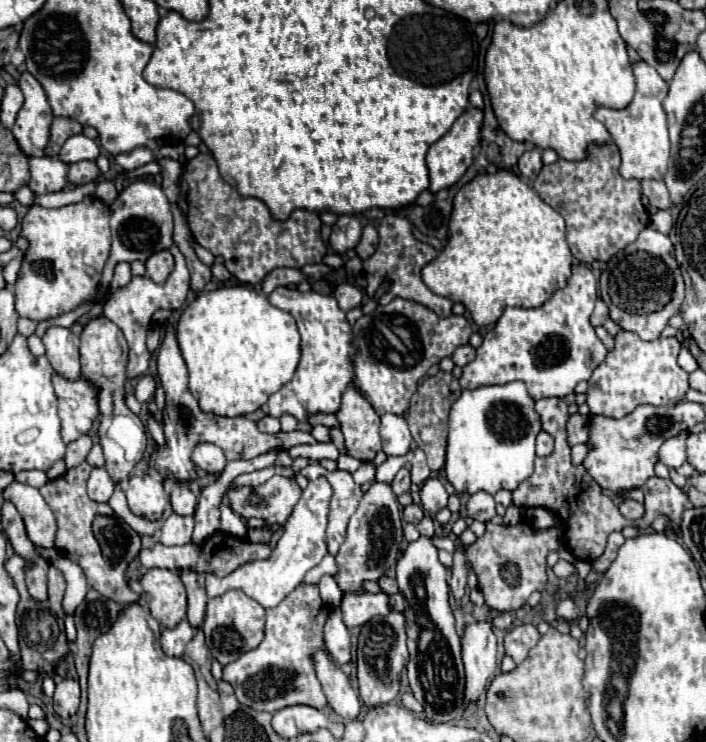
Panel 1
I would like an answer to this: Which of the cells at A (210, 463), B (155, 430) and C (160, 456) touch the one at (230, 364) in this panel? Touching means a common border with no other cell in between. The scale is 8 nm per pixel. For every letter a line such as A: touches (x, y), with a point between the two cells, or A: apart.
A: apart
B: apart
C: touches (189, 387)

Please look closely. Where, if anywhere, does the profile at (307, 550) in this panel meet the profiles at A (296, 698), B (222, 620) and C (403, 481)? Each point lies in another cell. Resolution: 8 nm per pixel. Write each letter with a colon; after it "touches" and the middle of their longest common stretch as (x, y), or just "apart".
A: touches (284, 598)
B: touches (244, 593)
C: apart

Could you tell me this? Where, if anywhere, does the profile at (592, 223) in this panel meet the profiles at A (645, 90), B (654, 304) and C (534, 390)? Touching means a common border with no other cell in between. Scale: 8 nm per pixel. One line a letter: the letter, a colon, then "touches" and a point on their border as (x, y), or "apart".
A: touches (620, 162)
B: touches (626, 246)
C: touches (584, 263)

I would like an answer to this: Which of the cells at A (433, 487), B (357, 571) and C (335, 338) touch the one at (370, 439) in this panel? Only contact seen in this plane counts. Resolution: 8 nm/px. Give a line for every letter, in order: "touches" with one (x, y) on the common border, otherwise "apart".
A: apart
B: apart
C: touches (342, 394)

